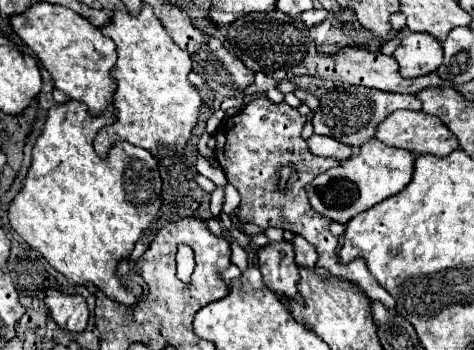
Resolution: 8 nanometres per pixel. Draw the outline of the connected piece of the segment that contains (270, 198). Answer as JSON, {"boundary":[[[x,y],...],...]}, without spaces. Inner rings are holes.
{"boundary":[[[257,98],[257,100],[249,102],[239,114],[221,122],[217,132],[213,134],[215,158],[217,158],[219,166],[223,168],[229,184],[233,184],[241,194],[237,218],[243,224],[251,222],[261,228],[275,226],[275,228],[289,230],[293,234],[303,236],[317,248],[317,254],[319,254],[317,266],[329,270],[335,276],[355,280],[357,284],[361,284],[361,288],[365,288],[365,292],[371,300],[381,300],[381,304],[385,304],[385,308],[395,312],[395,298],[369,274],[365,260],[353,260],[349,264],[341,264],[341,260],[337,260],[339,242],[329,232],[331,220],[321,216],[319,212],[313,212],[313,206],[309,204],[305,184],[311,182],[313,178],[317,178],[319,174],[327,172],[329,168],[337,166],[339,160],[319,158],[319,156],[311,154],[311,150],[307,148],[307,142],[301,138],[303,126],[305,126],[305,116],[299,116],[299,112],[295,108],[287,106],[285,102],[273,104],[267,98]],[[287,164],[295,166],[295,170],[299,174],[297,184],[291,186],[289,190],[281,187],[280,178],[276,172],[279,166],[287,166]]]}

